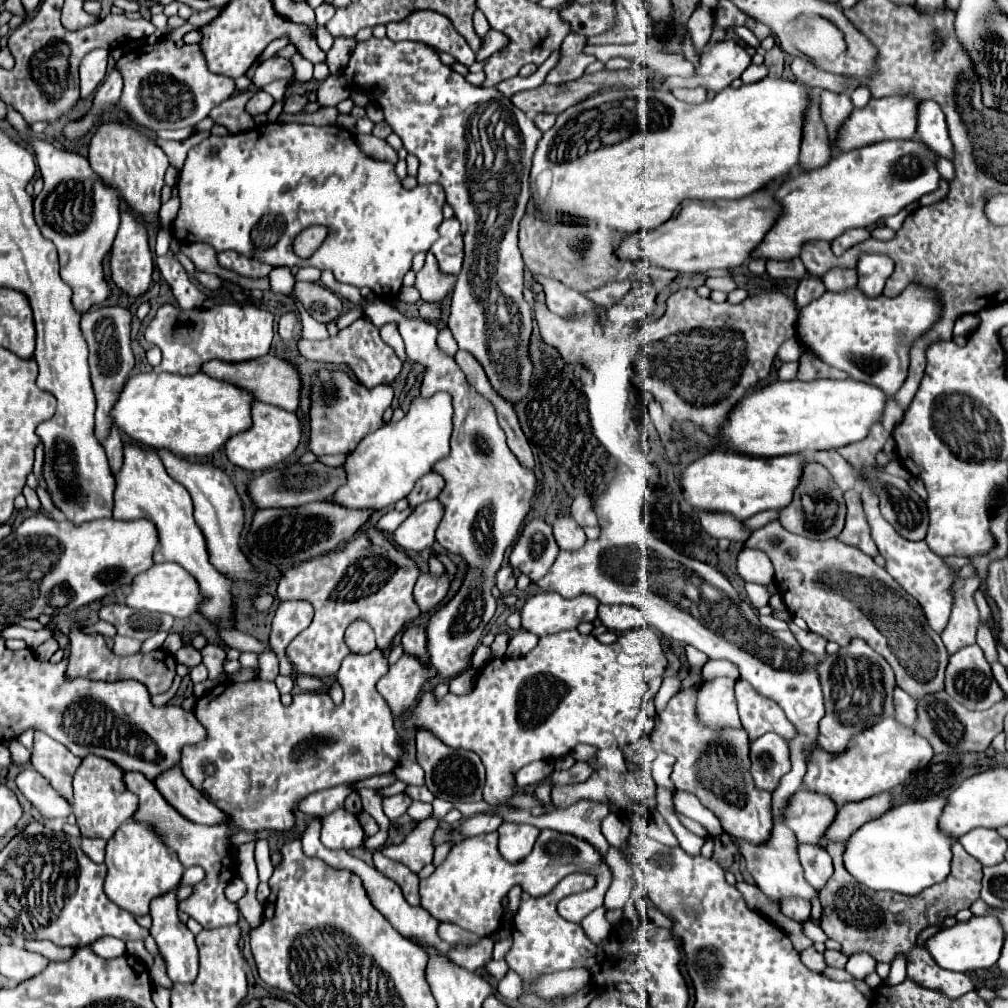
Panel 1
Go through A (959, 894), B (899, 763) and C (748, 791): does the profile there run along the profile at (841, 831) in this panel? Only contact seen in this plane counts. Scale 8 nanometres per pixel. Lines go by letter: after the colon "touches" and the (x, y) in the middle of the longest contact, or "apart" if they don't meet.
A: touches (834, 842)
B: touches (864, 799)
C: apart

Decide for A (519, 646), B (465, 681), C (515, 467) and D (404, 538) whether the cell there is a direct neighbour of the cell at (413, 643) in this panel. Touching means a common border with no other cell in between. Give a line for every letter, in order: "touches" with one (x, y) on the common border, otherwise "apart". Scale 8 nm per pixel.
A: apart
B: apart
C: touches (426, 647)
D: apart

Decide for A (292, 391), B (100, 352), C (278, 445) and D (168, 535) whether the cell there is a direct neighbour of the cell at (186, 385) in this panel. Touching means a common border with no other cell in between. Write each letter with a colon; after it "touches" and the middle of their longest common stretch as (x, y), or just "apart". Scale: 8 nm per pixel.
A: touches (229, 383)
B: touches (114, 404)
C: touches (245, 429)
D: touches (144, 446)

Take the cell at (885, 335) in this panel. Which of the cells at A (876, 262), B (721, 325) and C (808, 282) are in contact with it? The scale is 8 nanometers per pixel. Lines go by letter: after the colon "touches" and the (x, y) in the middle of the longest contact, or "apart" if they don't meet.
A: touches (867, 295)
B: touches (796, 321)
C: touches (811, 301)

